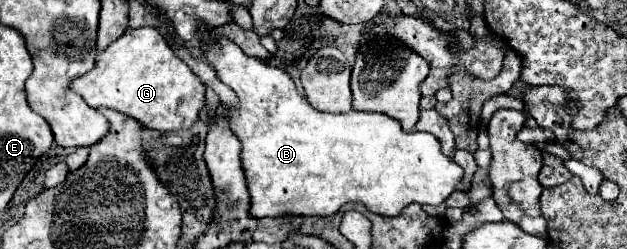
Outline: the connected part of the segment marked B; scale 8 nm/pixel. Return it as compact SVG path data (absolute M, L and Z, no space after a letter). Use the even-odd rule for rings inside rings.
M204 30L206 56L214 66L218 78L228 84L240 98L240 108L228 112L230 128L242 142L242 166L248 178L250 190L250 214L254 218L282 216L282 214L310 214L332 216L340 206L348 202L362 202L370 212L384 216L398 216L402 208L412 202L418 204L442 204L464 178L464 170L448 156L442 154L440 142L428 132L404 132L396 118L380 112L328 114L314 110L310 102L298 94L296 84L288 72L276 66L268 66L258 58L246 56L228 38L214 38Z

